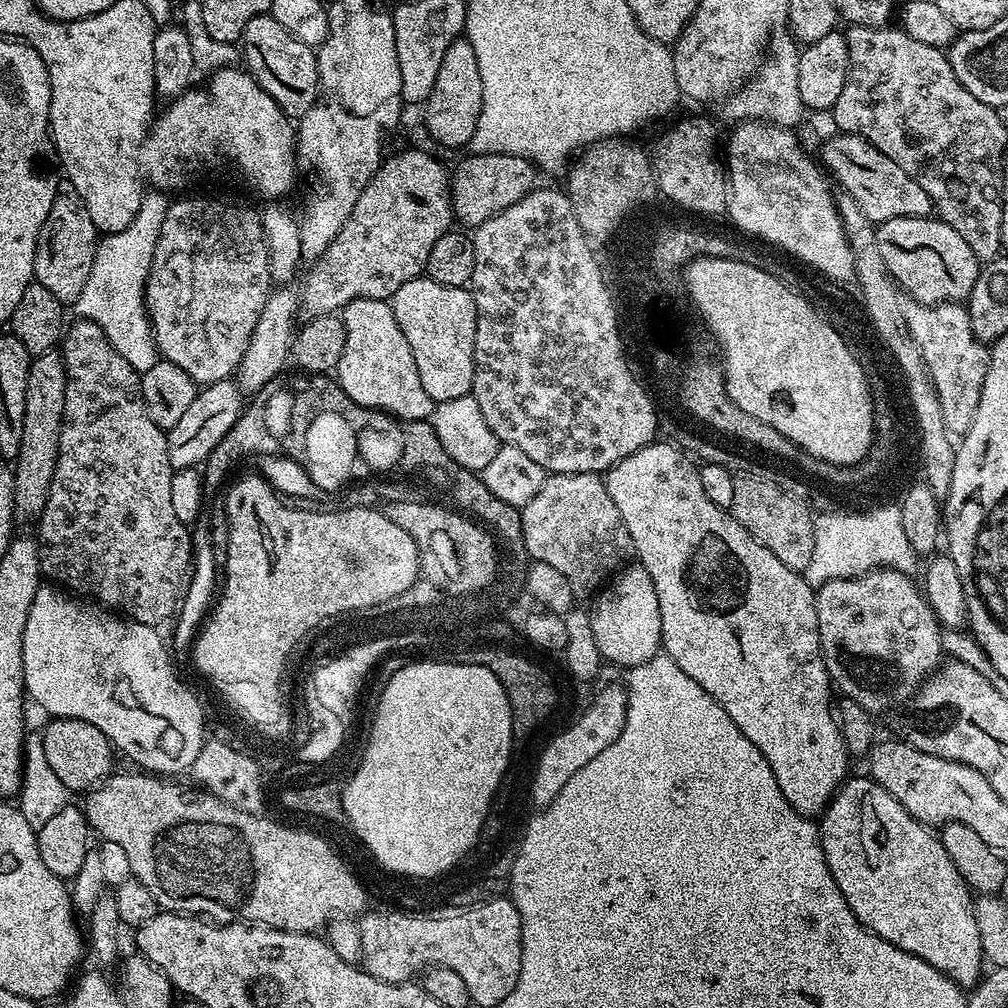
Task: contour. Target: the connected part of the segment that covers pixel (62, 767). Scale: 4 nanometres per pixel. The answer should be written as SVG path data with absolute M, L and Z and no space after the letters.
M52 718L47 722L49 724L42 731L46 760L69 793L87 793L113 771L114 749L98 726L90 726L90 722L82 722L78 718Z

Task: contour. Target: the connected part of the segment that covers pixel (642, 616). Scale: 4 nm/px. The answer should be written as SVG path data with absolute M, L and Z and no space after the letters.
M631 567L621 568L607 581L606 587L599 593L601 604L590 612L594 642L601 657L607 663L609 660L612 664L621 664L624 670L631 670L646 662L651 656L657 655L661 647L660 611L658 594L654 594L654 581L644 568Z

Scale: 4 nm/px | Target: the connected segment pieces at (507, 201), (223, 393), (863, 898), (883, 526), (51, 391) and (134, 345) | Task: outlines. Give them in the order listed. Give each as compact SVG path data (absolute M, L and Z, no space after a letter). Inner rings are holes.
M468 154L450 174L453 219L464 228L475 228L521 200L535 187L535 165L521 156Z
M231 379L219 380L217 384L201 387L197 391L194 402L190 402L189 408L182 413L182 419L174 427L167 429L168 453L170 454L173 469L194 468L203 465L211 451L226 438L227 432L238 422L242 409L246 404L243 399L245 397L242 395L240 388Z
M864 775L865 777L854 776L845 779L844 783L840 786L839 792L833 796L832 800L828 803L828 807L824 809L818 820L820 845L826 854L826 862L830 866L830 874L834 874L834 882L838 882L838 890L842 890L846 902L850 906L850 910L854 910L856 917L864 923L864 927L870 929L874 934L878 934L886 942L893 944L898 950L906 950L910 954L922 958L922 962L934 966L934 970L946 974L954 983L960 985L961 988L965 990L975 989L976 985L982 979L980 967L985 967L986 961L984 959L984 951L982 950L982 938L978 934L974 892L959 874L957 866L947 856L939 835L929 825L917 822L904 809L902 802L898 802L898 798L894 798L894 794L887 792L878 781L869 778L867 775Z
M895 503L869 512L827 512L815 517L814 555L806 573L809 584L819 586L831 580L863 576L875 568L892 568L911 578L917 575L918 557L902 530L900 509Z
M53 350L44 352L33 359L30 366L30 378L26 378L26 423L22 426L22 446L14 457L14 513L15 519L35 521L42 513L48 501L50 486L54 482L54 466L58 462L58 442L64 421L66 406L66 366L63 355Z
M152 190L140 199L138 214L126 226L126 230L107 233L97 243L96 253L94 254L94 266L90 266L90 278L86 278L86 286L82 286L82 294L76 299L74 305L75 315L82 320L92 320L106 334L106 338L134 366L136 372L145 372L154 366L158 359L158 349L152 334L152 321L148 318L148 309L144 295L144 287L148 283L148 271L152 265L152 255L158 246L158 238L162 234L162 222L166 222L166 210L170 203L169 197L159 191Z

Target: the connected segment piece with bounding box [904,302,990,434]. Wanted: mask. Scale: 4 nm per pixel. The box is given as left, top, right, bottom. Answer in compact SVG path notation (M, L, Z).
M912 302L904 308L904 316L905 326L921 351L926 370L937 391L946 428L952 434L968 432L974 422L974 414L978 414L990 352L972 335L967 307L960 302L943 306Z

